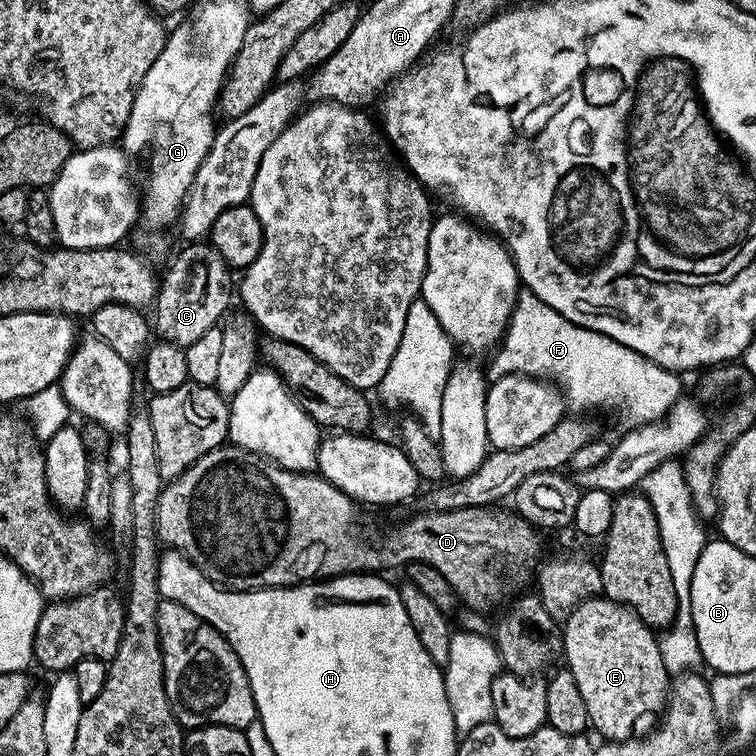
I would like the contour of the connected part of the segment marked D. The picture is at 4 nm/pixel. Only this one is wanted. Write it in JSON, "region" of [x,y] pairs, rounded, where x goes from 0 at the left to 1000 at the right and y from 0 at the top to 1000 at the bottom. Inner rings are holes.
{"region":[[[302,585],[298,586],[295,590],[284,593],[283,595],[278,595],[278,601],[267,601],[267,606],[262,606],[262,611],[257,611],[253,616],[246,620],[241,628],[233,635],[221,636],[217,642],[217,647],[212,651],[212,657],[209,659],[209,669],[206,671],[206,708],[209,710],[210,718],[213,721],[221,722],[224,726],[231,728],[234,730],[239,730],[243,737],[247,738],[251,743],[257,746],[257,749],[262,749],[262,754],[267,754],[267,759],[272,759],[278,767],[282,767],[286,772],[291,774],[292,778],[300,778],[303,780],[311,780],[313,783],[333,783],[339,778],[378,778],[382,776],[388,771],[386,761],[392,757],[392,745],[396,743],[397,739],[401,738],[402,734],[406,733],[407,729],[411,728],[417,720],[425,720],[426,724],[434,729],[434,751],[437,755],[435,758],[439,759],[481,759],[481,758],[492,758],[497,759],[501,758],[504,754],[503,751],[524,751],[530,746],[530,749],[538,749],[542,746],[549,746],[552,743],[557,746],[567,746],[569,749],[574,749],[574,754],[579,754],[579,759],[585,759],[585,765],[590,765],[590,770],[595,770],[595,775],[603,782],[604,790],[610,795],[614,794],[620,806],[631,806],[631,807],[644,807],[643,804],[648,803],[651,798],[655,796],[661,776],[665,775],[667,767],[664,763],[660,762],[659,758],[665,754],[667,746],[673,746],[677,751],[684,751],[685,755],[693,757],[698,751],[698,746],[708,747],[710,742],[716,739],[714,735],[714,709],[716,705],[710,702],[705,694],[700,693],[698,689],[690,688],[684,685],[676,676],[672,677],[656,677],[661,675],[652,675],[649,671],[644,672],[612,672],[611,675],[601,675],[599,677],[563,677],[560,680],[550,680],[550,684],[546,688],[540,688],[536,693],[529,693],[525,698],[492,698],[485,704],[484,700],[479,698],[479,693],[481,690],[480,685],[476,684],[478,673],[474,671],[471,663],[466,661],[458,653],[452,653],[452,648],[447,648],[443,643],[437,639],[437,636],[429,634],[427,630],[422,627],[414,627],[413,624],[385,624],[384,620],[376,619],[372,614],[365,614],[361,608],[356,608],[352,603],[343,603],[339,598],[332,598],[331,595],[325,595],[324,593],[313,593],[311,587]]]}

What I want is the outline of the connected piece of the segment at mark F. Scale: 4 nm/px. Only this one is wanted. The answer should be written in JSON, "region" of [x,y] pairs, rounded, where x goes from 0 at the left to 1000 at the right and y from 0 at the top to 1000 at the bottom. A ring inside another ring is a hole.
{"region":[[[694,381],[684,388],[683,405],[677,411],[672,431],[668,434],[663,454],[652,470],[655,471],[647,487],[643,487],[644,496],[649,501],[661,501],[673,496],[724,500],[739,509],[747,530],[755,538],[757,534],[762,538],[758,541],[816,540],[821,553],[831,563],[864,561],[866,556],[874,556],[902,524],[902,519],[899,519],[901,499],[896,493],[857,480],[841,466],[833,466],[819,458],[807,458],[802,442],[771,434],[743,421],[743,415],[738,415],[738,410],[722,405],[722,399],[717,399],[717,394],[712,394]]]}

